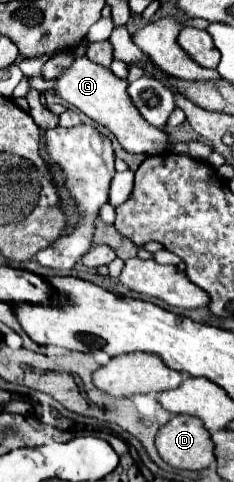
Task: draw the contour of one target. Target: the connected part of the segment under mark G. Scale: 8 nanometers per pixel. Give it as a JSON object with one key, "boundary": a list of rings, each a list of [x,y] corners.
{"boundary":[[[82,56],[82,58],[74,58],[74,62],[60,72],[60,76],[56,78],[54,90],[68,104],[76,106],[80,112],[84,112],[86,116],[90,116],[98,124],[106,126],[118,138],[118,142],[122,144],[124,150],[134,152],[134,154],[138,154],[138,152],[146,152],[146,154],[164,152],[168,148],[166,134],[156,126],[148,126],[148,122],[144,122],[144,118],[140,118],[136,106],[132,106],[126,86],[128,86],[128,82],[124,78],[118,78],[112,70],[108,70],[100,64],[94,64],[88,56]]]}

